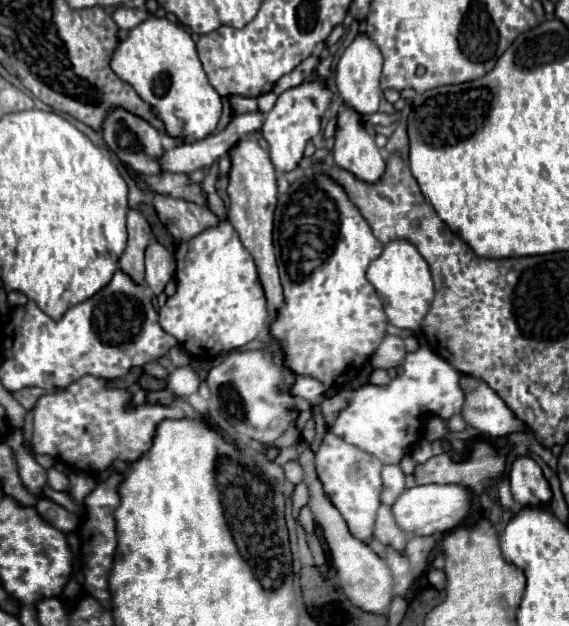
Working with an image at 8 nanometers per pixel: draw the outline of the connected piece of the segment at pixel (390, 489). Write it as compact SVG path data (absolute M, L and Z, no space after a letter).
M384 466L382 470L384 490L382 490L382 504L392 506L396 498L404 492L404 472L398 466Z

